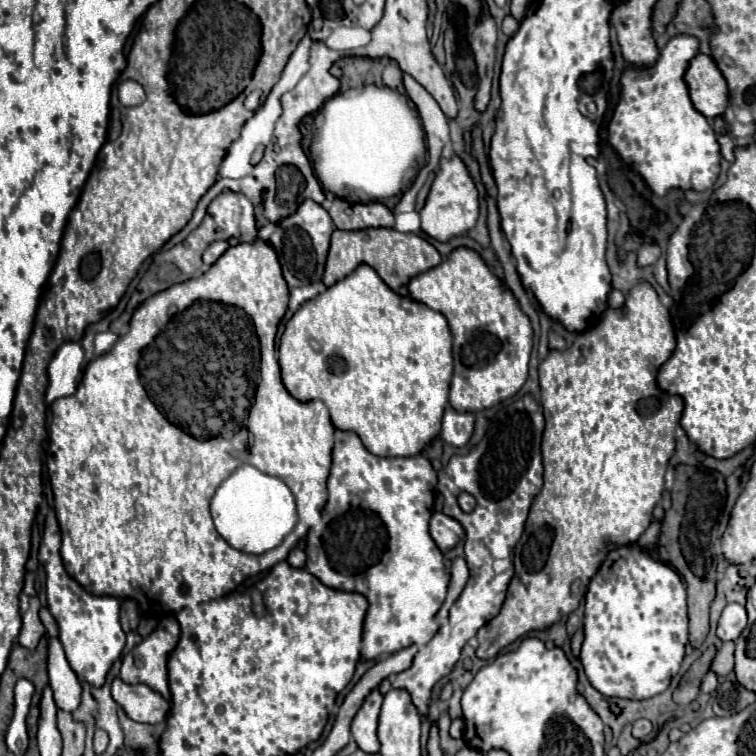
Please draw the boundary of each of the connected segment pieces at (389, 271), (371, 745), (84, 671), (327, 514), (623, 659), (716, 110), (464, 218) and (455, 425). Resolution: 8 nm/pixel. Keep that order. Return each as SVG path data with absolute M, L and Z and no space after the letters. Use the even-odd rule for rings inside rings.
M370 228L370 230L356 230L356 232L334 230L330 238L328 268L324 272L322 282L326 286L332 286L340 278L356 270L360 264L368 264L378 272L378 276L386 282L390 290L398 290L400 286L408 284L414 276L438 266L440 262L442 256L438 254L438 250L418 234L402 234L392 228Z
M372 690L352 720L352 736L358 748L366 754L380 752L380 742L376 736L380 708L382 708L382 694L378 690Z
M54 514L46 518L38 560L46 572L48 610L58 622L60 642L64 646L66 658L80 680L86 680L98 688L104 684L110 666L120 658L126 640L124 630L120 626L120 598L90 594L74 578L68 576L60 558L60 528Z
M336 430L334 434L328 502L322 510L320 526L308 532L306 570L330 588L366 596L368 612L362 636L364 660L372 660L384 654L384 650L402 650L418 642L446 598L450 574L446 572L442 552L428 532L436 482L436 472L422 454L408 458L380 458L370 454L354 432Z
M622 544L612 548L598 572L590 578L584 604L584 642L580 662L590 684L604 696L648 700L670 686L672 676L678 674L684 646L688 642L688 614L686 588L674 568L650 558L636 544Z
M694 56L684 74L684 80L690 92L690 100L702 116L716 118L724 114L728 106L728 88L724 76L710 56Z
M460 158L452 160L442 160L440 170L436 174L436 180L432 182L430 194L426 198L424 208L420 210L420 230L422 234L438 240L438 242L448 242L456 236L466 234L470 228L474 228L478 220L478 190L468 176L464 164Z
M448 406L444 412L444 418L442 418L440 436L452 446L464 446L472 436L472 428L474 428L472 414L468 414L468 412L460 414Z

